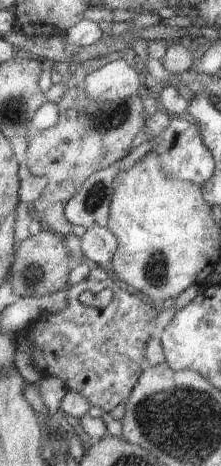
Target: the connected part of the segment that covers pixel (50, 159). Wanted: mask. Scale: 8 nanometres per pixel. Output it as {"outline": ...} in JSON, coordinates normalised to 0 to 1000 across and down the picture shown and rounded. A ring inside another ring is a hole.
{"outline":[[[376,182],[312,189],[267,219],[267,234],[267,268],[172,279],[131,298],[122,352],[149,376],[222,380],[226,388],[213,410],[149,438],[172,468],[213,489],[308,513],[330,504],[330,481],[299,464],[303,438],[357,418],[407,380],[593,333],[674,247],[629,204],[457,221],[412,212]]]}

